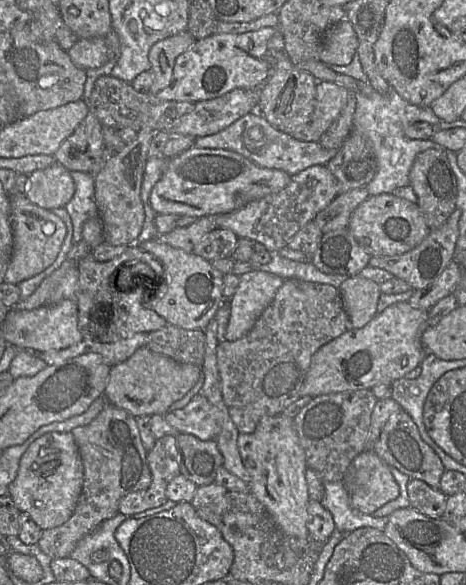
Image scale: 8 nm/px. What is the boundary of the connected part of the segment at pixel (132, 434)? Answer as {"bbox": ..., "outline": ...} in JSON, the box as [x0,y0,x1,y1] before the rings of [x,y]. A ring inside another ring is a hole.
{"bbox":[37,402,151,559],"outline":[[[108,402],[93,421],[71,432],[83,461],[83,487],[69,520],[61,526],[42,531],[37,544],[52,559],[68,558],[83,537],[119,513],[122,497],[151,484],[148,451],[142,443],[137,420],[128,411]]]}

